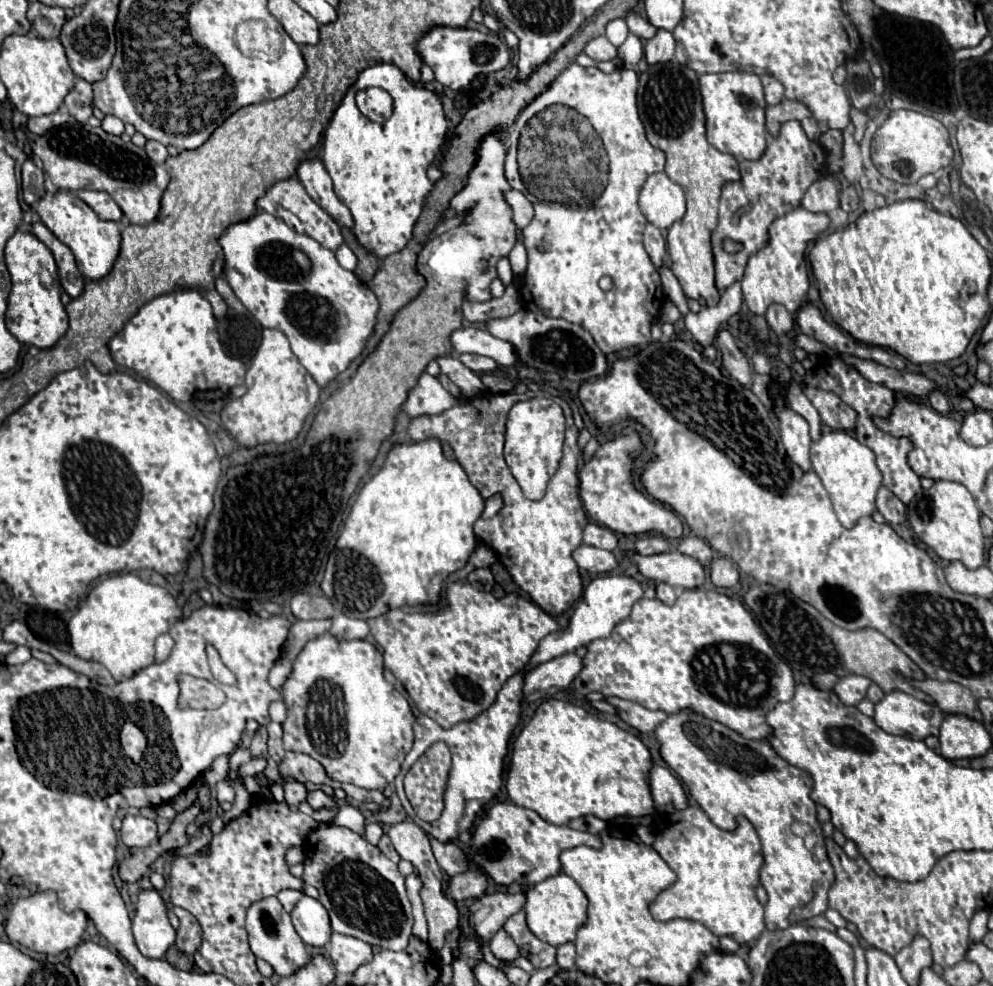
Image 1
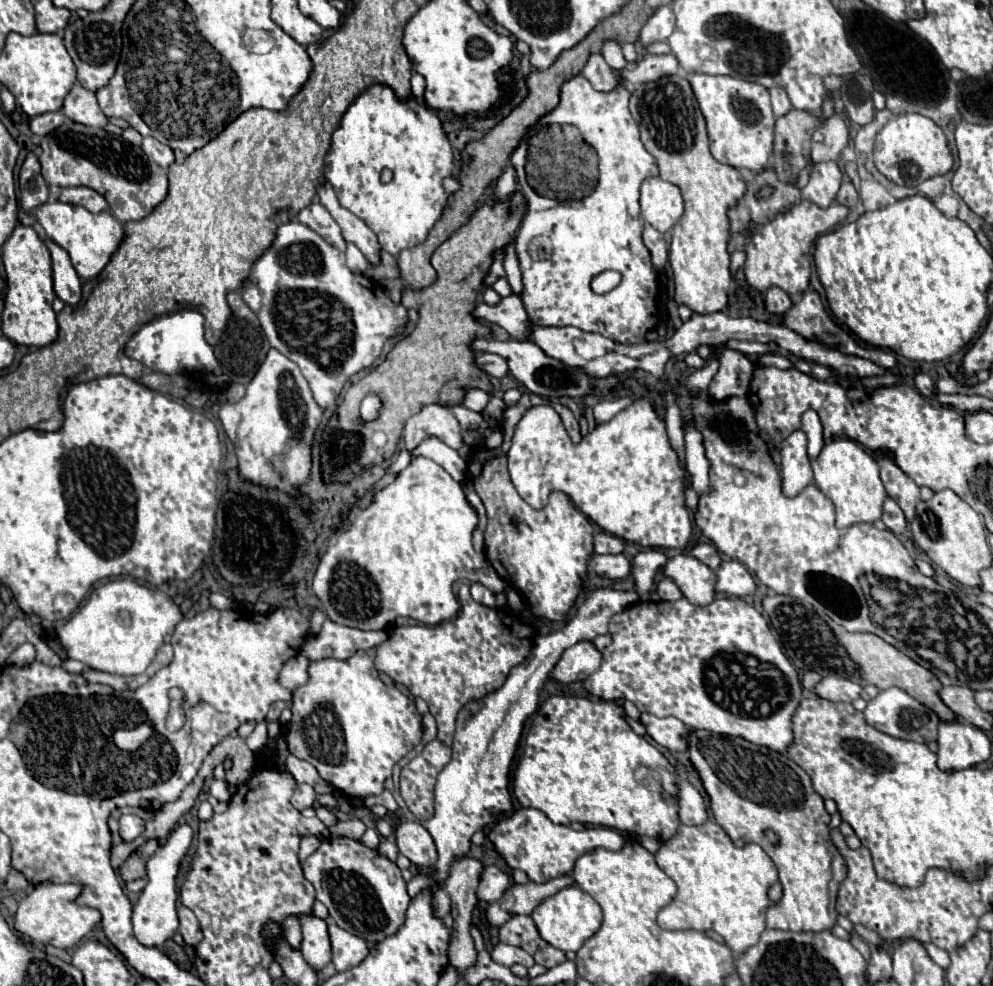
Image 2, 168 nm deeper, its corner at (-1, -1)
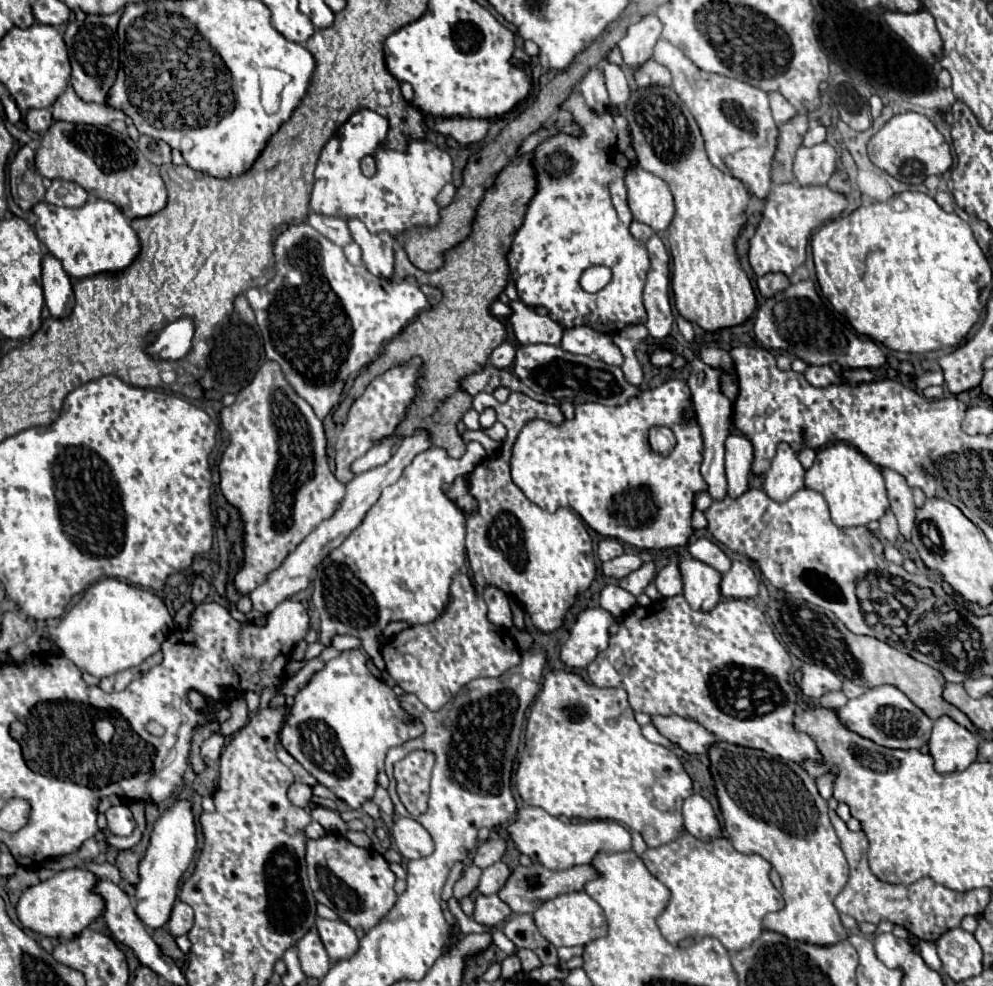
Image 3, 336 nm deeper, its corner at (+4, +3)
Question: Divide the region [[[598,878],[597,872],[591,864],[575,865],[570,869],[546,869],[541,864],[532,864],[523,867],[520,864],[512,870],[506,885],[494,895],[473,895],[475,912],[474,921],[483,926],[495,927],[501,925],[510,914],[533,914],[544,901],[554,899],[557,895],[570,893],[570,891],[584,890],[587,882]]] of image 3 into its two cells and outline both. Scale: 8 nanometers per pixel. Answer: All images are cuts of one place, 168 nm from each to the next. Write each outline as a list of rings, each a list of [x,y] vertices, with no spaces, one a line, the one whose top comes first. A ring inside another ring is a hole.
[[[520,864],[512,870],[506,885],[496,893],[503,903],[509,906],[512,914],[533,914],[544,901],[554,899],[557,895],[570,893],[570,891],[584,890],[587,882],[598,878],[597,872],[591,864],[575,865],[570,869],[552,870],[546,869],[541,864],[532,864],[523,867]]]
[[[473,895],[475,912],[474,921],[483,926],[495,927],[501,925],[507,916],[512,914],[509,906],[499,899],[498,895]]]

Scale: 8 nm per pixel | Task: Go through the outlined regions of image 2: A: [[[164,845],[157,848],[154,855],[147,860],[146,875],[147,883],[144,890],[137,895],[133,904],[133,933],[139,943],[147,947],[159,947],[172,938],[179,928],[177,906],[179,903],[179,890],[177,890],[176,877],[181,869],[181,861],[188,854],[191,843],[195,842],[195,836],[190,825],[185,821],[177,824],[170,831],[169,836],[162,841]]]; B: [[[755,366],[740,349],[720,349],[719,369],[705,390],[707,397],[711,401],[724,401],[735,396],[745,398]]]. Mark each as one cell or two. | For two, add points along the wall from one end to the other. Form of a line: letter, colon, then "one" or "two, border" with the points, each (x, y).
A: one
B: one

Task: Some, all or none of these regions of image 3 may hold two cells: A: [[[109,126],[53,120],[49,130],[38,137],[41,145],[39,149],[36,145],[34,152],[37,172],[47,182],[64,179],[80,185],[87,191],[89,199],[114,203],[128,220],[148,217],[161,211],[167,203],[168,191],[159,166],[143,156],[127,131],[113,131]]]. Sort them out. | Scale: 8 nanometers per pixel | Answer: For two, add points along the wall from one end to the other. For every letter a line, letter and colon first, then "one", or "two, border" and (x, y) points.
A: one

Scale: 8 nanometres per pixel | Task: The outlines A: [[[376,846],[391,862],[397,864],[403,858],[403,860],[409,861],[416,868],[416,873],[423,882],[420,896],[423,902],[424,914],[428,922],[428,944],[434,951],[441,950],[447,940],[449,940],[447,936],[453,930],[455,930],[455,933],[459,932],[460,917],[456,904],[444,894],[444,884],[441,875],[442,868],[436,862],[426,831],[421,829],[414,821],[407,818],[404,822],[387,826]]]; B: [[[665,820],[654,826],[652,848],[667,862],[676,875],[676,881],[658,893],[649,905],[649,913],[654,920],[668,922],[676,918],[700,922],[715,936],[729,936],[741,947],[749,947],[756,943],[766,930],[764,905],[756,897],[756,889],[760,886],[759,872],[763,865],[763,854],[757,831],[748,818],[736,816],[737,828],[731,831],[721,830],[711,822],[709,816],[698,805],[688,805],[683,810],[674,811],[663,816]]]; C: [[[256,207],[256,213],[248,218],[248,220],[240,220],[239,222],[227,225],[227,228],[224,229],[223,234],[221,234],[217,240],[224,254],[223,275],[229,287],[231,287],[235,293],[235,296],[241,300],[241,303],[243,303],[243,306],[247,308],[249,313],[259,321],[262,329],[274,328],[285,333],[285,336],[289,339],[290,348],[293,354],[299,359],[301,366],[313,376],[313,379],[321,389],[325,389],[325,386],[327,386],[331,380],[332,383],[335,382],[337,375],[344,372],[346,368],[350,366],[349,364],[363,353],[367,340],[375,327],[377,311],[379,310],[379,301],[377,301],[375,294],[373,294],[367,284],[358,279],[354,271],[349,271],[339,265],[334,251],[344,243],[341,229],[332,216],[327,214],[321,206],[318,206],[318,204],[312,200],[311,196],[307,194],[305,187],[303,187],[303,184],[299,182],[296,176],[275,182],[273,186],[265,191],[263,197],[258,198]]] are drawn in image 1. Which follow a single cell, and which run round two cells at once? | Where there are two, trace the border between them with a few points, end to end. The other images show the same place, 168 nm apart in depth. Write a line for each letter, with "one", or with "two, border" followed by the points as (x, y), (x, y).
A: two, border (385, 831), (392, 845), (401, 858)
B: one
C: two, border (257, 211), (262, 210), (274, 215), (298, 233), (312, 237), (333, 251)

